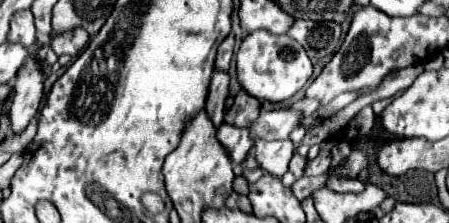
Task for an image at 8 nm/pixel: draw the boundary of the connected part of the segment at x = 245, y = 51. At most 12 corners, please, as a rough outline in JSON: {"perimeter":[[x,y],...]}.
{"perimeter":[[250,32],[240,44],[240,86],[272,104],[312,76],[290,36]]}

